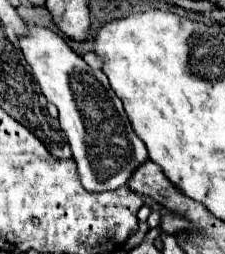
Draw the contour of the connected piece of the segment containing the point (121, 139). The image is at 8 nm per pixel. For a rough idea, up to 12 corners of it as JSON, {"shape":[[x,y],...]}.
{"shape":[[50,29],[20,39],[84,189],[148,161],[108,77]]}

